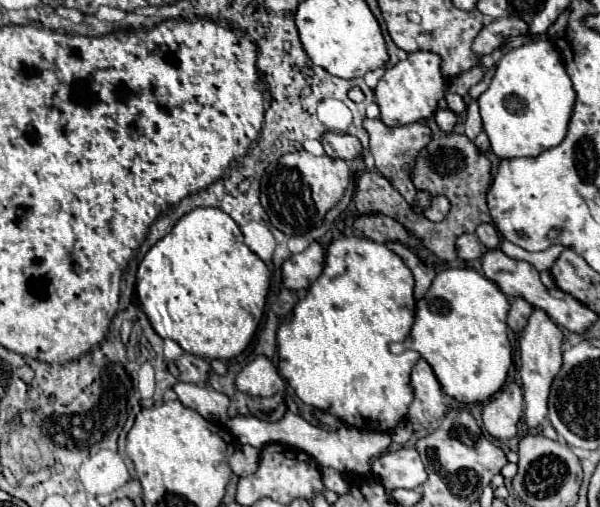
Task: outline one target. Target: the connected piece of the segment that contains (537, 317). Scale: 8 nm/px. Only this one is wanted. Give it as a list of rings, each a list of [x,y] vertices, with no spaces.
[[[533,311],[529,317],[527,327],[523,329],[519,337],[519,351],[521,351],[521,387],[525,397],[525,409],[523,409],[523,421],[529,429],[539,429],[547,417],[547,397],[553,379],[557,377],[561,369],[561,329],[543,315],[543,311]]]

